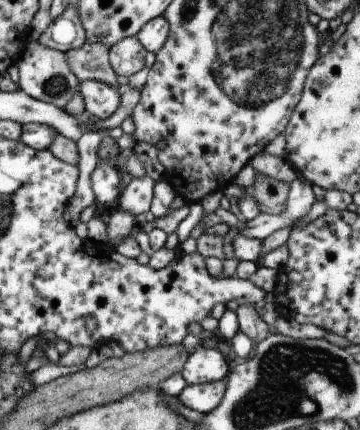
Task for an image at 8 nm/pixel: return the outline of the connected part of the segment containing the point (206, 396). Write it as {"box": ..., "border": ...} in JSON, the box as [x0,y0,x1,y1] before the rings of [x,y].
{"box":[177,379,225,414],"border":[[[225,379],[203,384],[186,384],[177,398],[183,406],[207,414],[220,404],[225,387]]]}

